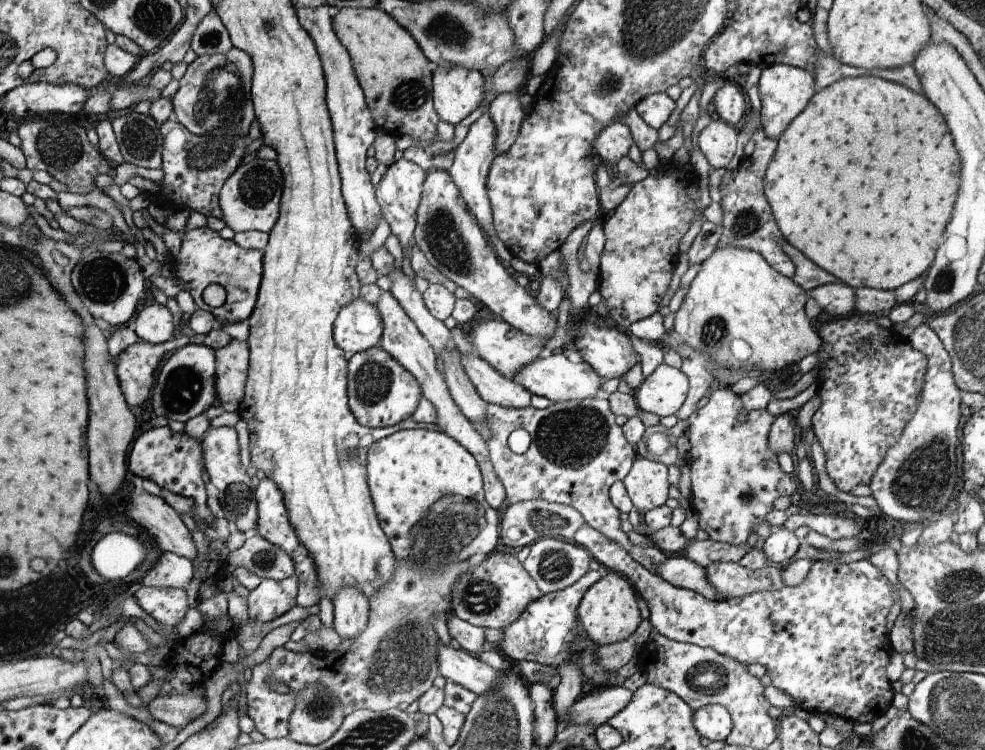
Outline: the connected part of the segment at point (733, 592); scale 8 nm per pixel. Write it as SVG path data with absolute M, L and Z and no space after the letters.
M714 562L704 568L704 574L721 599L744 598L785 587L781 568L771 565L760 570L748 570L736 562Z

